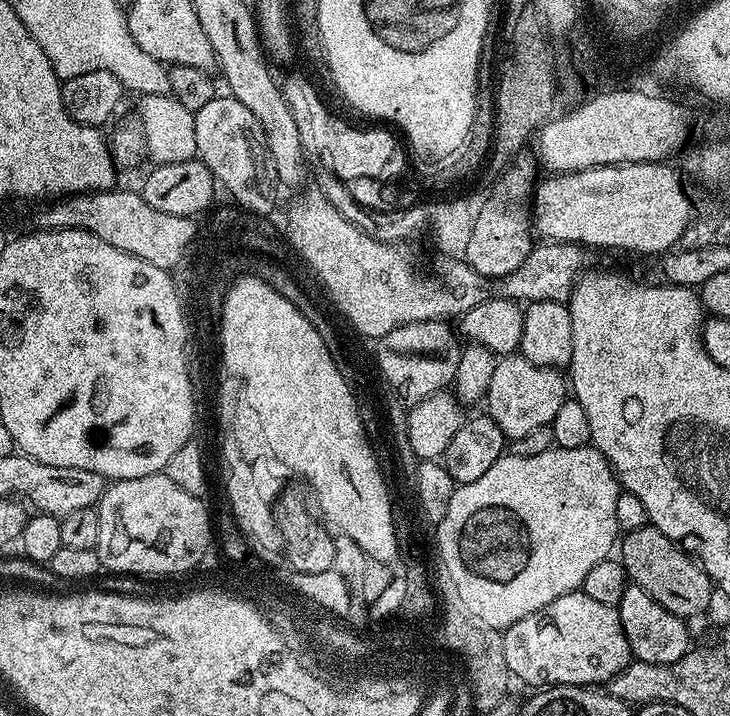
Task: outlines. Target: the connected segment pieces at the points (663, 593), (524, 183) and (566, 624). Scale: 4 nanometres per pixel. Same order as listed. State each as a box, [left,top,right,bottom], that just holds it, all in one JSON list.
[[618,526,714,618],[464,160,538,282],[503,590,630,686]]

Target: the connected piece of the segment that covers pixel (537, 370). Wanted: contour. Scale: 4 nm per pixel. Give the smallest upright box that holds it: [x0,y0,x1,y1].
[486,354,570,441]

